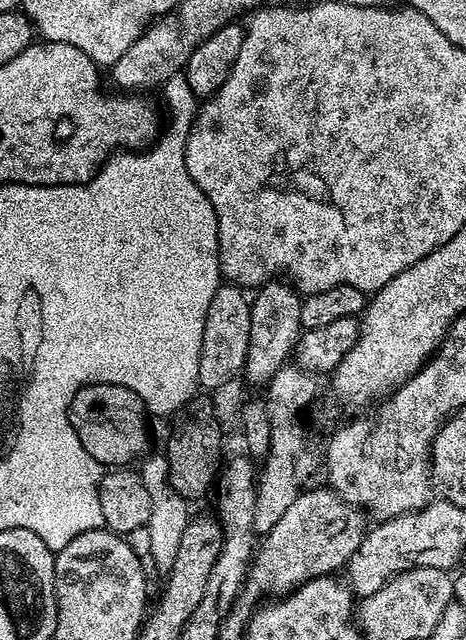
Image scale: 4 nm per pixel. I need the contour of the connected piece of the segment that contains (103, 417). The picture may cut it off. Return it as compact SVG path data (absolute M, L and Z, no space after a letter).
M88 385L75 395L69 405L69 422L79 435L79 443L91 459L103 467L125 467L146 456L149 429L145 426L147 406L135 391L118 385Z

